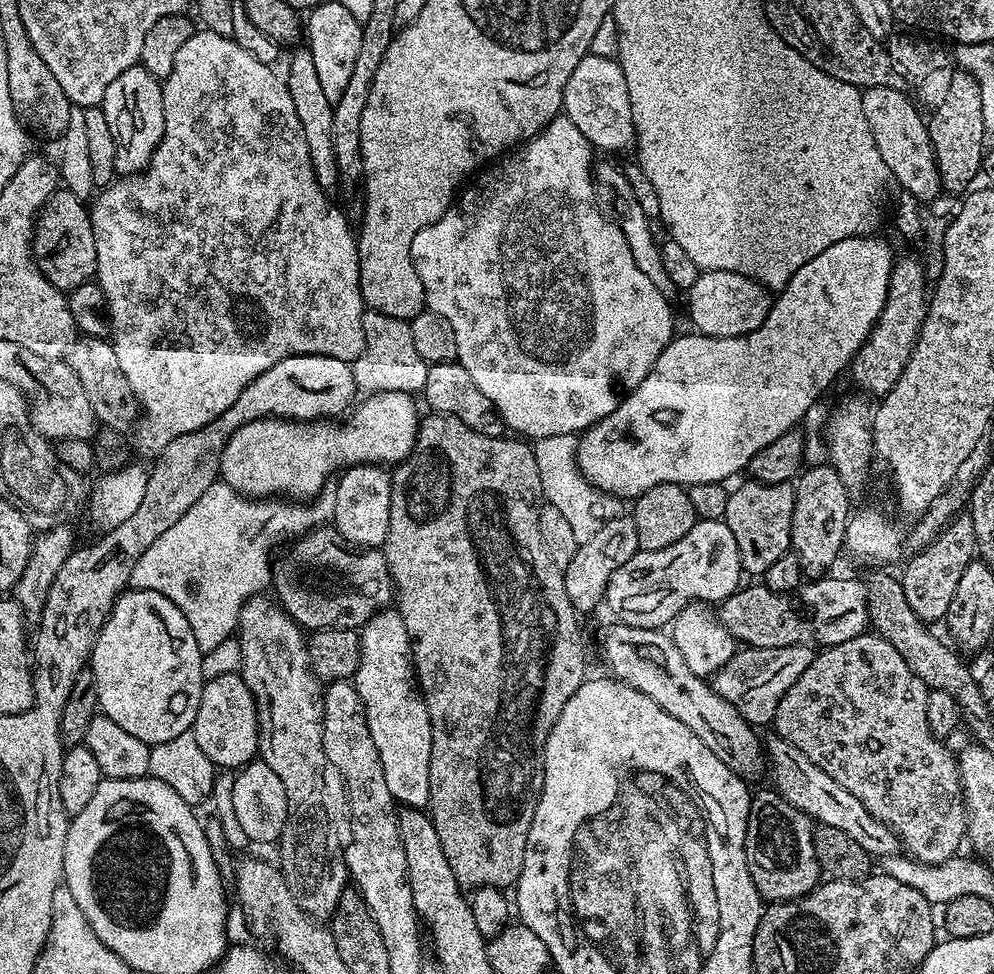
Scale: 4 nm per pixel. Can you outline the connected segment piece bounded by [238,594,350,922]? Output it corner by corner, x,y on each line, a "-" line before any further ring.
264,594
251,596
240,611
241,666
238,672
256,700
259,759
285,784
288,817
278,841
278,867
300,909
317,922
328,922
336,913
340,896
350,880
344,865
344,785
339,776
330,774
328,756
322,746
324,693
308,661
305,633
283,608
266,597

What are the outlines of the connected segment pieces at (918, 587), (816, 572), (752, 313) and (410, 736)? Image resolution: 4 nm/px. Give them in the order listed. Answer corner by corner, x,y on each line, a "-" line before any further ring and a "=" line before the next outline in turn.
960,514
949,521
924,550
907,561
909,564
905,566
904,576
899,577
899,582
905,590
911,610
914,610
914,614
920,620
943,621
947,617
950,598
954,598
954,590
958,587
958,581
962,579
962,570
966,570
966,566
976,555
972,517
=
831,463
805,467
795,481
794,489
790,548
796,553
805,577
820,578
831,569
828,567
842,556
844,535
850,515
850,490
=
710,270
700,272
697,281
686,291
688,316
697,333
714,338
734,338
750,334
766,322
772,309
773,297
769,289
757,280
730,270
=
387,608
377,612
371,619
364,623
360,633
360,661
358,670
354,677
354,683
358,690
358,698
362,698
364,709
366,710
366,722
370,726
370,738
374,738
374,746
378,746
378,758
382,758
382,774
386,774
386,786
390,786
390,794
396,799
397,805
406,808
427,809
428,799
430,798
430,746
432,745
432,731
430,730
430,718
424,705
424,698
420,694
417,683
416,666
412,663
412,643
410,634
406,630
406,622
403,622
399,611
394,608

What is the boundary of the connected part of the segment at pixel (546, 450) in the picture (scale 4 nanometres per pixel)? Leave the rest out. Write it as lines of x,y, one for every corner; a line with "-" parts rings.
551,436
535,441
532,453
538,462
538,478
542,478
543,499
558,509
571,528
574,529
574,538
581,542
594,538
606,522
616,520
622,515
621,497
612,496
596,488
580,472
576,461
576,436

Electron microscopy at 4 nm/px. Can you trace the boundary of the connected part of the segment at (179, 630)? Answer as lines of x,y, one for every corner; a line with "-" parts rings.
145,588
126,590
114,602
91,654
90,667
96,679
99,711
149,746
178,738
193,727
198,714
206,681
202,672
203,658
190,622
186,622
186,614
182,614
170,598

